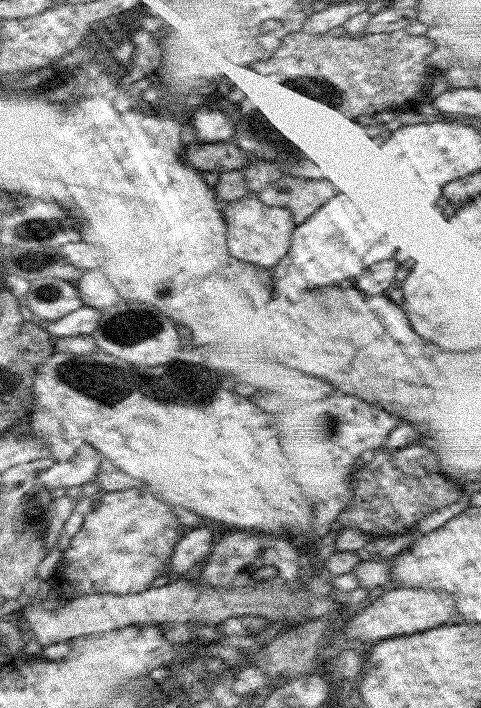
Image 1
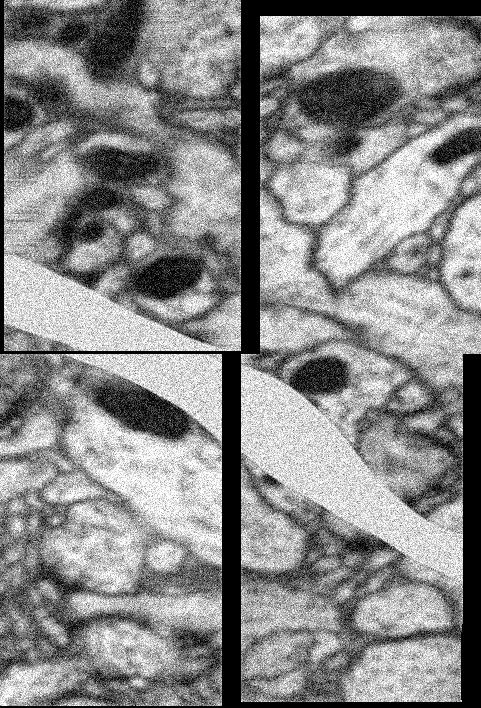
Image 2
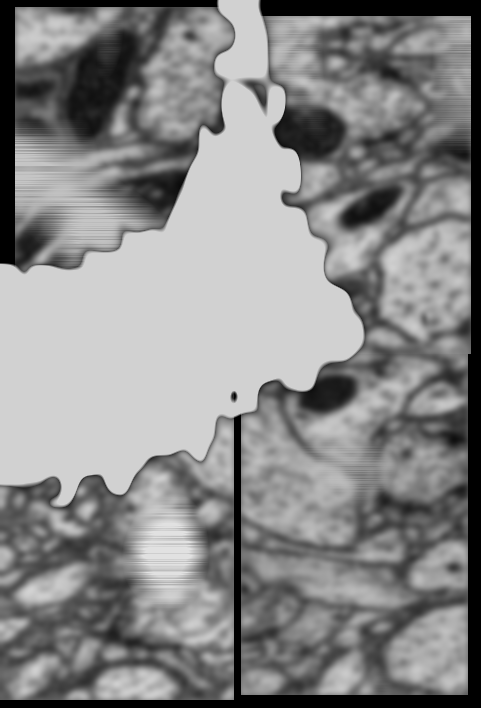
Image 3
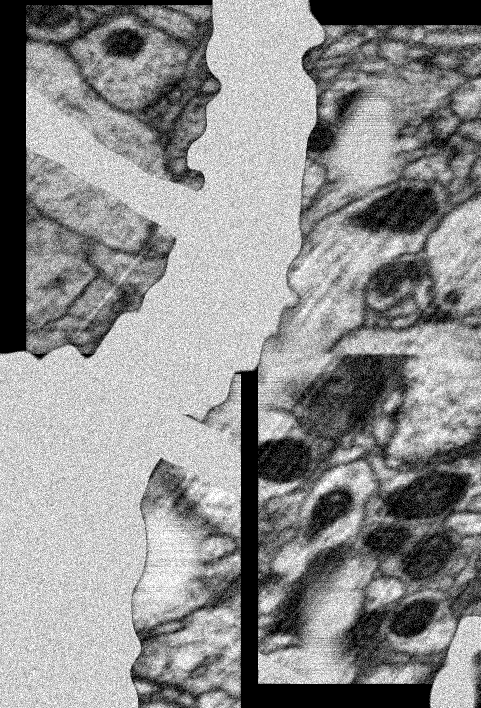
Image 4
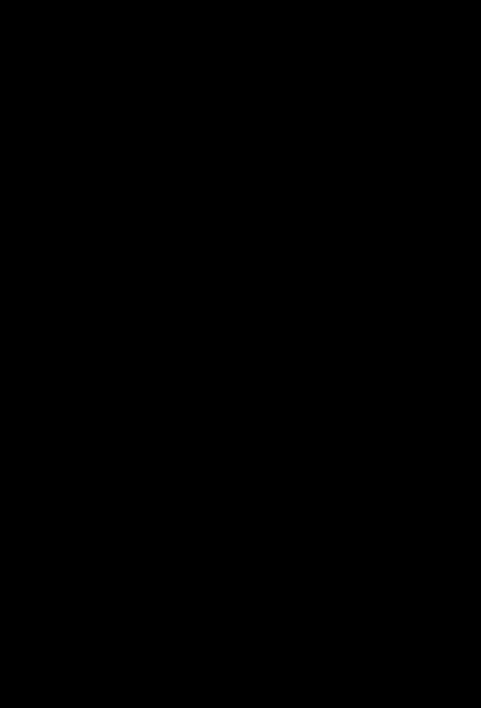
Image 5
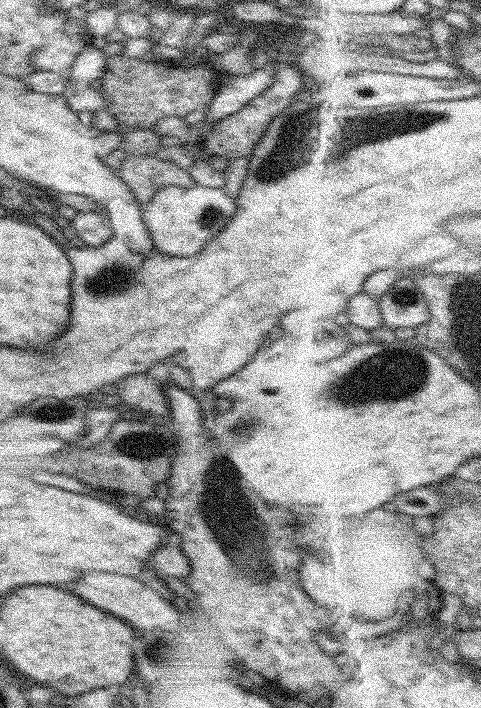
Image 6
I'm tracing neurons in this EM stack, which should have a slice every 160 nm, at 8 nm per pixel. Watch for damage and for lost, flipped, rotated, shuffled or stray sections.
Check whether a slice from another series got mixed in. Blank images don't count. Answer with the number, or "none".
none

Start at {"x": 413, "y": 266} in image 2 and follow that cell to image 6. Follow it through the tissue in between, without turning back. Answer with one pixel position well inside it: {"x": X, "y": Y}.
{"x": 94, "y": 229}

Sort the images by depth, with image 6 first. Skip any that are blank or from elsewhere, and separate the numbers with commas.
6, 1, 2, 3, 4

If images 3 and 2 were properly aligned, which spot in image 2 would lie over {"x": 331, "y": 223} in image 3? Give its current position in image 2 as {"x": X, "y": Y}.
{"x": 396, "y": 183}

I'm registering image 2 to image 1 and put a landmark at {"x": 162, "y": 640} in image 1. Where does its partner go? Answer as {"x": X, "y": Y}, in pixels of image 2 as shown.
{"x": 136, "y": 646}

